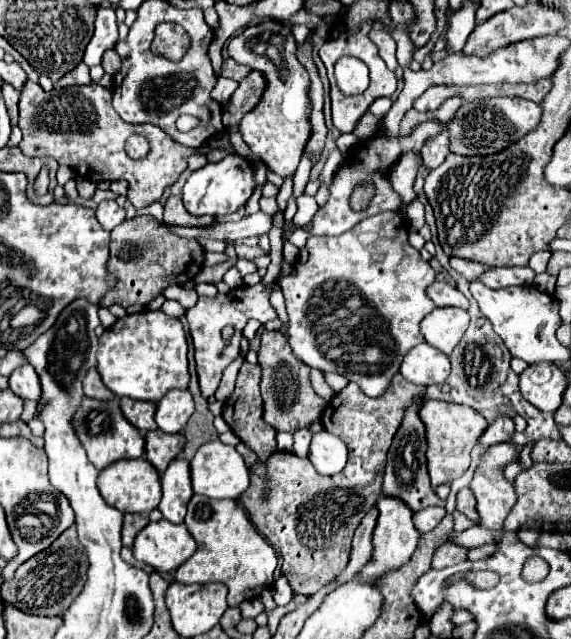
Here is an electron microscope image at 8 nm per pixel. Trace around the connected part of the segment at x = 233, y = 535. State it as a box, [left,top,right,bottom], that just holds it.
[174,495,278,607]

